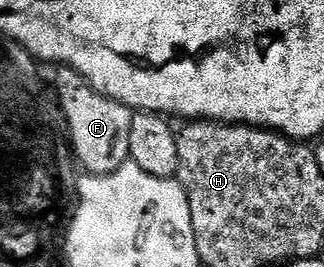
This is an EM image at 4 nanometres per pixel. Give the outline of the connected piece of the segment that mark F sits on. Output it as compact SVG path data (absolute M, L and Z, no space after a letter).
M62 70L52 80L52 91L64 128L70 131L70 144L74 147L74 156L86 167L92 176L111 176L120 170L130 158L128 142L132 135L133 111L127 110L99 95L85 80L69 71Z

